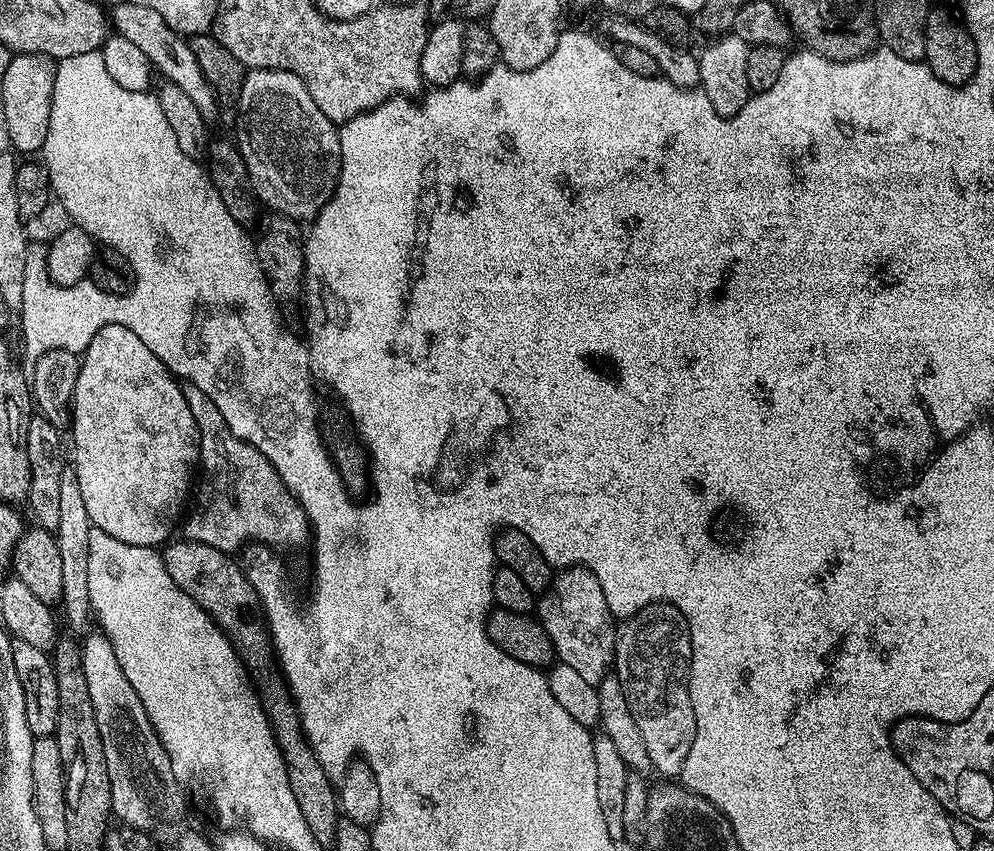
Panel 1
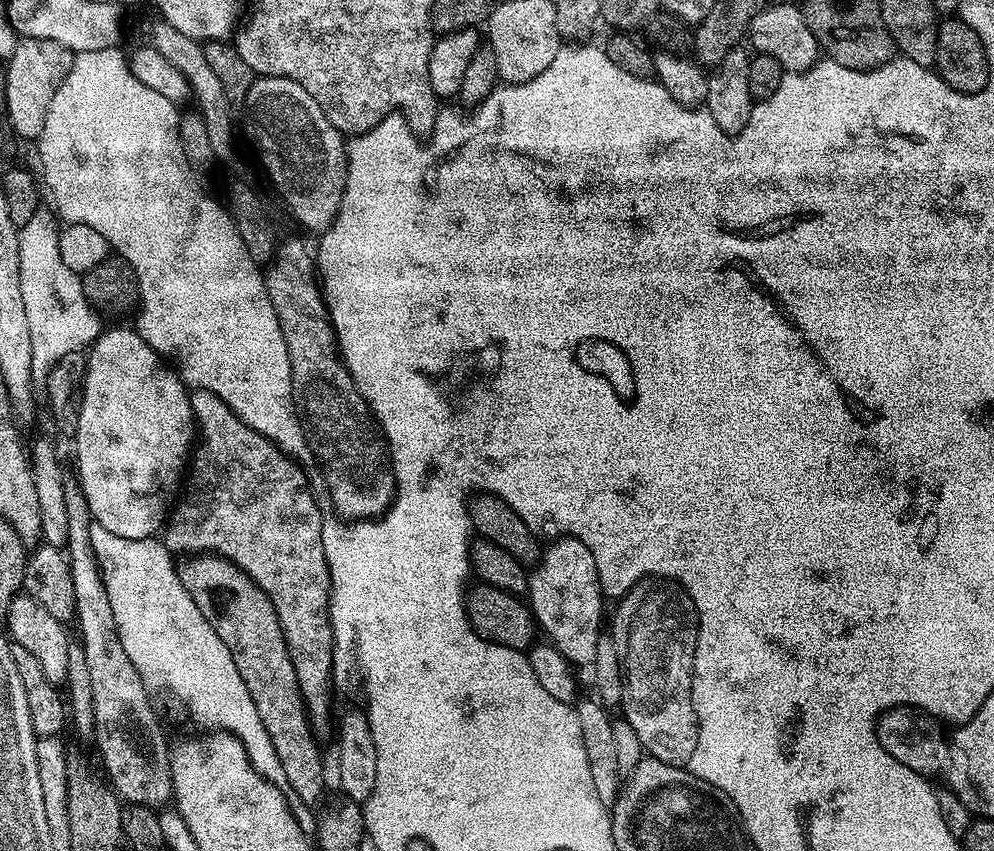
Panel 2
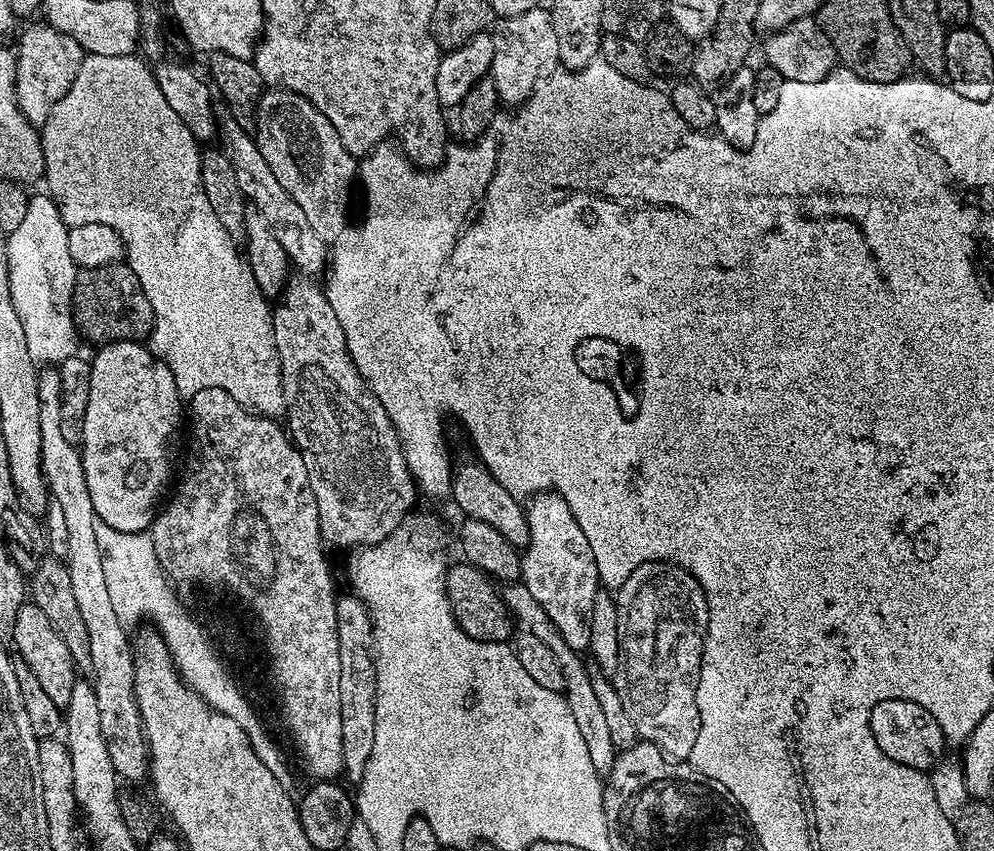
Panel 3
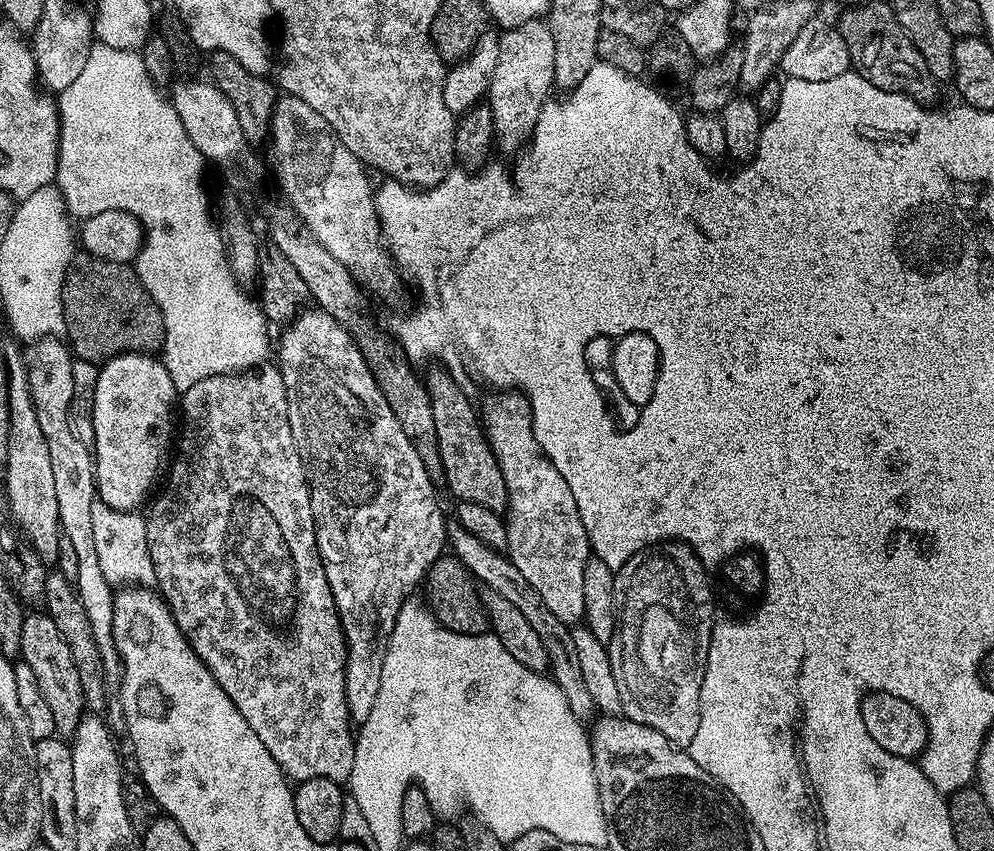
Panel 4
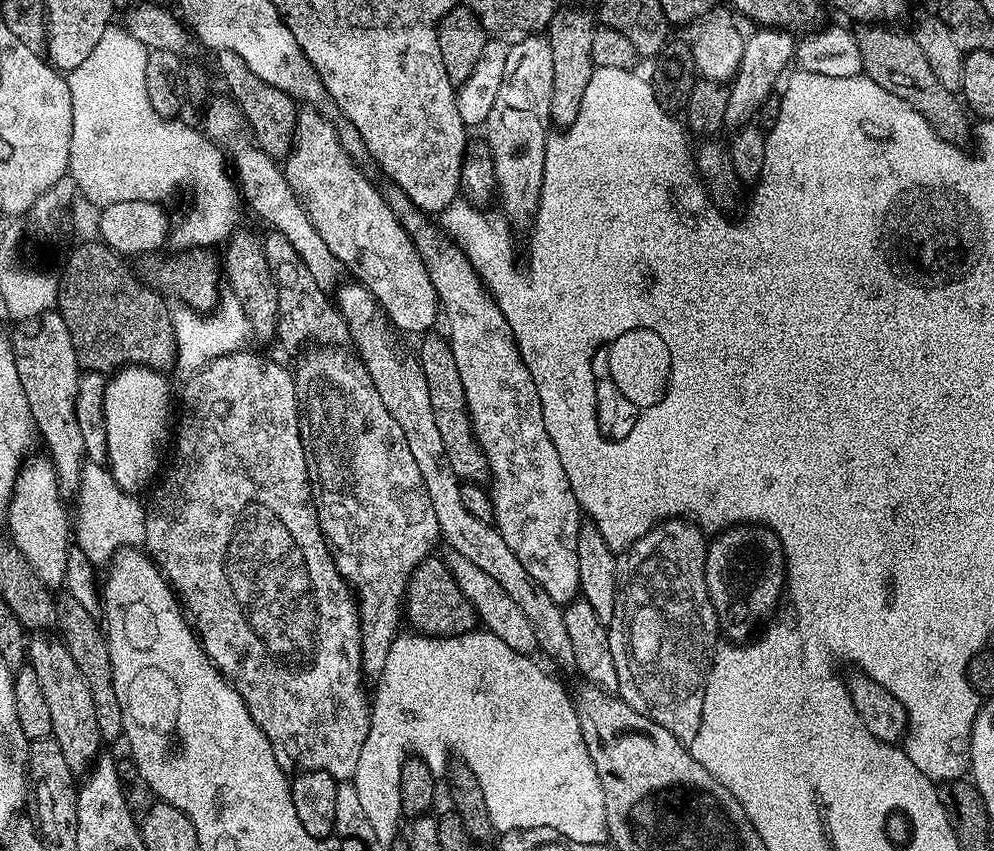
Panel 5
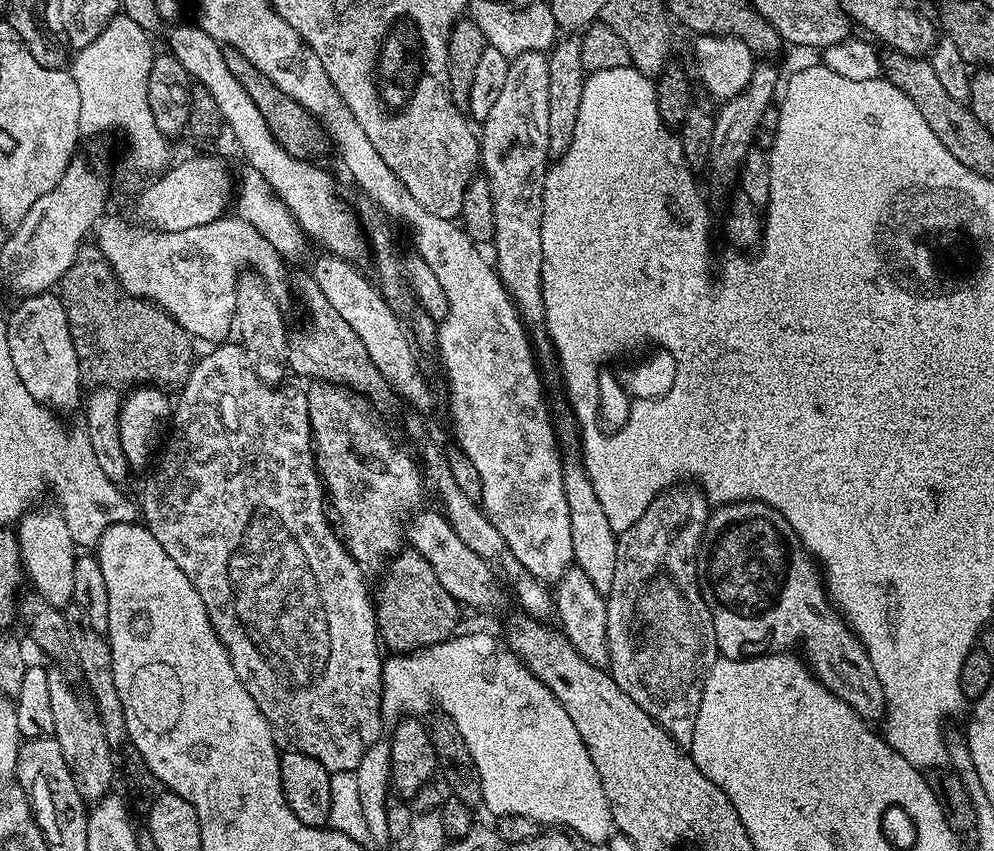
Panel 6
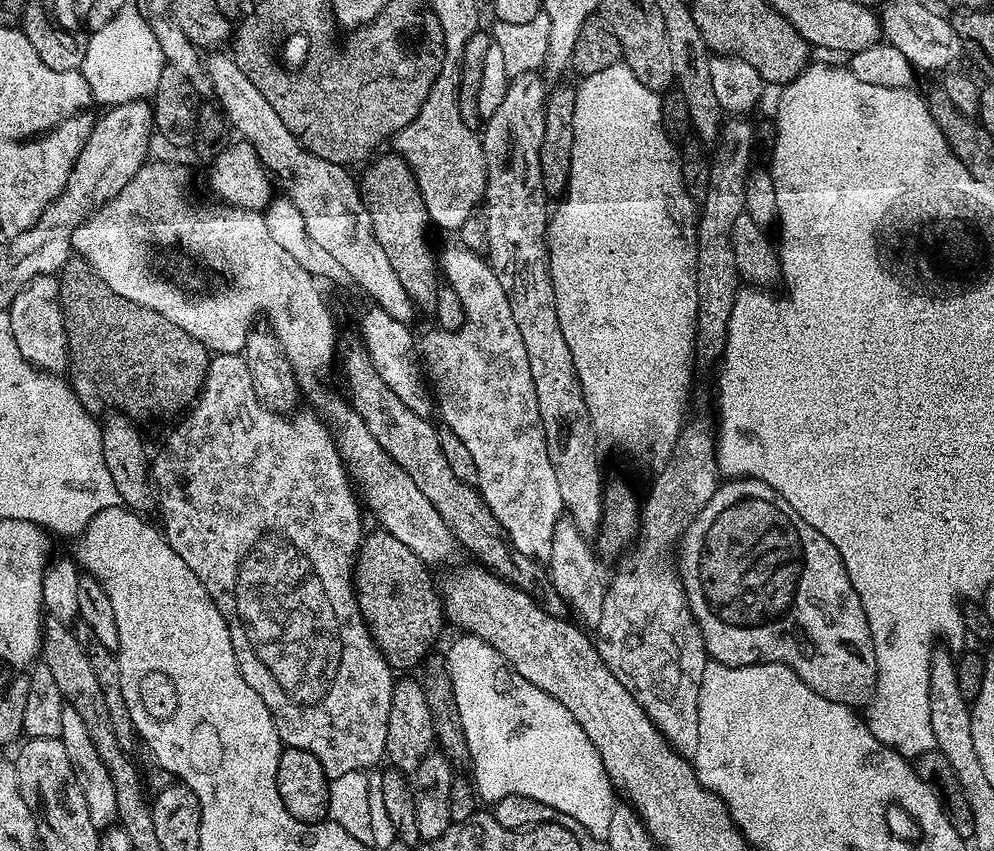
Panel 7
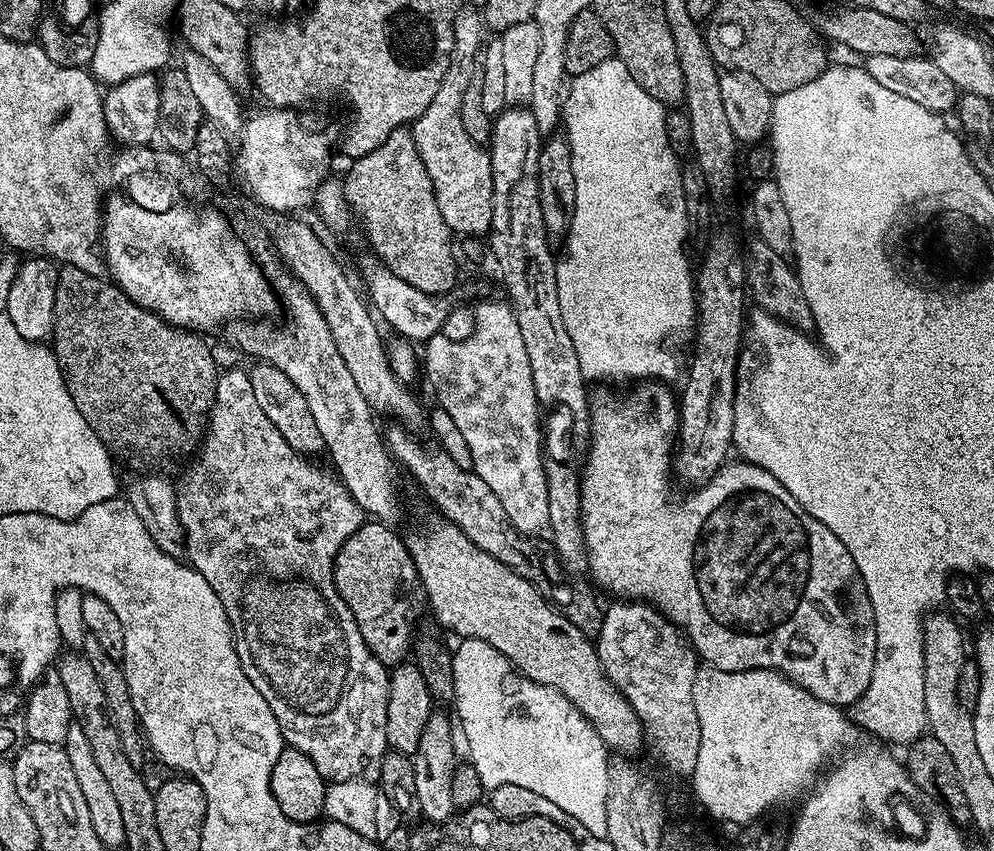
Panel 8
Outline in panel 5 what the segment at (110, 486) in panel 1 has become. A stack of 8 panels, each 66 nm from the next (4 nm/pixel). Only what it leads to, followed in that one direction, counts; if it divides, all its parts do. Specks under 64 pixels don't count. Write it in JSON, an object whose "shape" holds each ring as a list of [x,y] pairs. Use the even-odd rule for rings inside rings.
{"shape":[[[133,364],[121,367],[106,386],[106,467],[118,487],[129,494],[140,494],[144,487],[147,489],[157,479],[170,444],[170,429],[174,424],[174,392],[172,396],[172,388],[164,376],[167,375],[163,371]]]}

